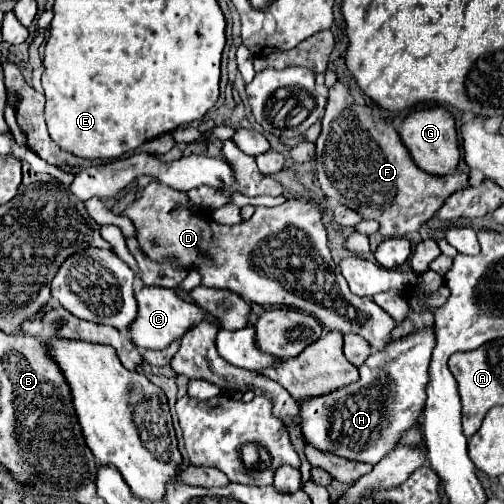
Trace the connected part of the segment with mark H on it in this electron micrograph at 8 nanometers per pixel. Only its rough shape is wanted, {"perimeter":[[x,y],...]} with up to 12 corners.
{"perimeter":[[434,328],[300,404],[308,444],[376,464],[420,424]]}

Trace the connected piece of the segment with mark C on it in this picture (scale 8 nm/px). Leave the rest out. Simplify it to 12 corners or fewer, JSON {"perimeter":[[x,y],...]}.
{"perimeter":[[162,286],[134,292],[130,340],[164,350],[216,318]]}

